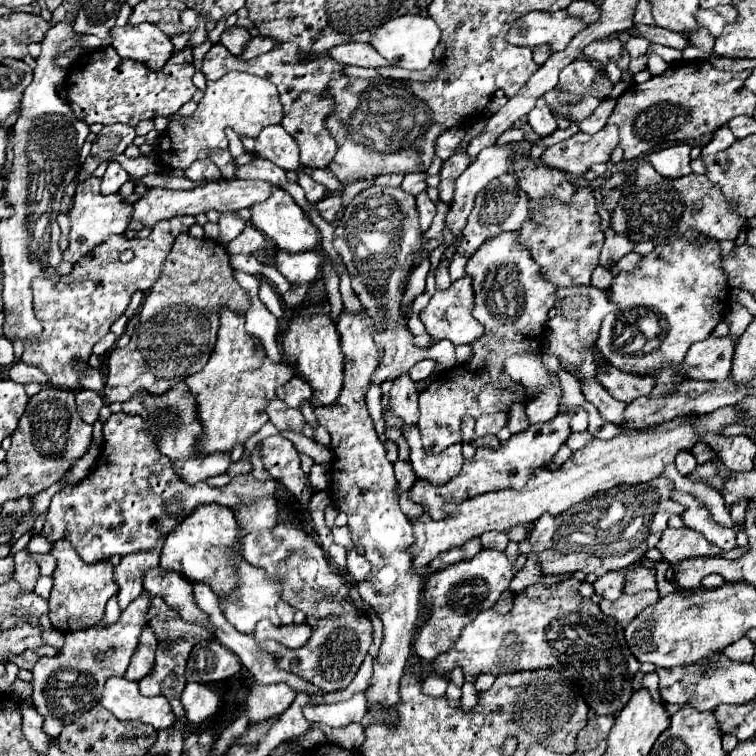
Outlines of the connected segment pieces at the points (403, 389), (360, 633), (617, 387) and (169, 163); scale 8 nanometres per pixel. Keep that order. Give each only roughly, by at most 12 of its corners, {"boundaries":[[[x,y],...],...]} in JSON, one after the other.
{"boundaries":[[[409,374],[393,380],[391,408],[407,424],[417,424],[417,386]],[[345,612],[317,620],[291,650],[263,642],[281,670],[323,692],[345,688],[371,646],[373,624]],[[607,362],[595,378],[613,398],[633,402],[655,386],[651,376],[625,374]],[[229,72],[207,82],[191,116],[175,114],[159,160],[187,170],[227,150],[225,128],[257,138],[281,124],[269,80]]]}

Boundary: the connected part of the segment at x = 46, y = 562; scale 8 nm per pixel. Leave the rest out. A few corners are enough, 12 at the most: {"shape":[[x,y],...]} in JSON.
{"shape":[[49,552],[33,554],[41,574],[51,576],[57,562]]}

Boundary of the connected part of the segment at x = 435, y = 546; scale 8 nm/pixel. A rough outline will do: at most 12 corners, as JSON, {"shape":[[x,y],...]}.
{"shape":[[735,406],[675,430],[593,440],[521,490],[413,522],[415,568],[491,530],[553,516],[601,490],[657,478]]}

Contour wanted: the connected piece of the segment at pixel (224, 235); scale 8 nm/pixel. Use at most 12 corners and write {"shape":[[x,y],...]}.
{"shape":[[237,210],[219,212],[221,242],[237,238],[245,220]]}

